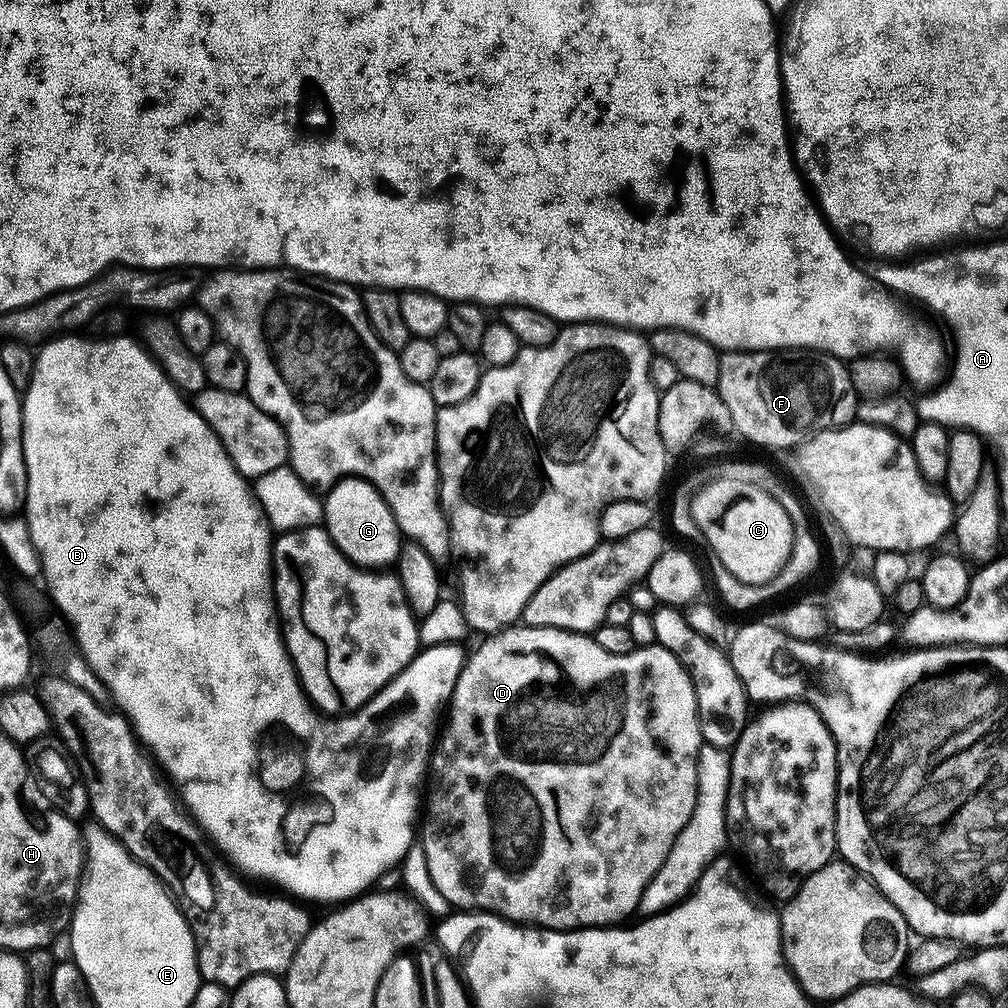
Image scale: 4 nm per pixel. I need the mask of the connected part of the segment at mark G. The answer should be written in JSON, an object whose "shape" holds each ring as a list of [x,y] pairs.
{"shape":[[[345,476],[327,489],[322,503],[323,527],[347,560],[362,568],[378,570],[391,565],[399,556],[402,543],[400,528],[390,506],[386,506],[382,494],[368,480]]]}

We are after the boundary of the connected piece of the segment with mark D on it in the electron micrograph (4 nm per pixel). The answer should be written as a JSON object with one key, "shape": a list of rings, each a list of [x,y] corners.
{"shape":[[[527,626],[501,628],[481,640],[484,641],[465,659],[462,674],[452,691],[446,723],[432,754],[430,779],[426,784],[428,817],[425,820],[423,817],[424,837],[421,840],[419,837],[418,844],[426,854],[426,867],[430,869],[430,878],[434,878],[434,886],[438,886],[438,894],[456,910],[476,909],[517,924],[553,928],[559,932],[573,928],[606,928],[627,921],[624,919],[639,909],[646,886],[654,874],[658,874],[662,862],[666,862],[666,854],[670,854],[682,826],[686,826],[690,814],[694,814],[696,759],[702,737],[690,674],[670,650],[657,643],[637,646],[630,654],[615,656],[606,654],[591,635]]]}

